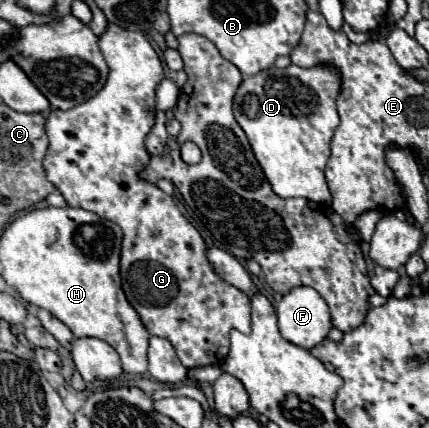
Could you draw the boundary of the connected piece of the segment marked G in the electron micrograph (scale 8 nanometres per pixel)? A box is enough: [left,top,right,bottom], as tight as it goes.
[44,24,250,368]

